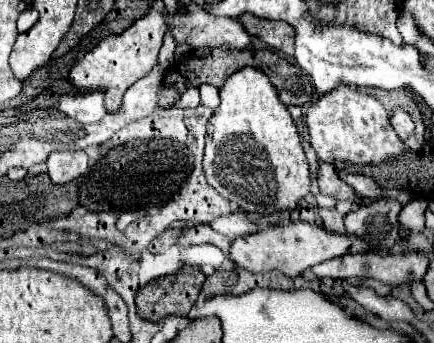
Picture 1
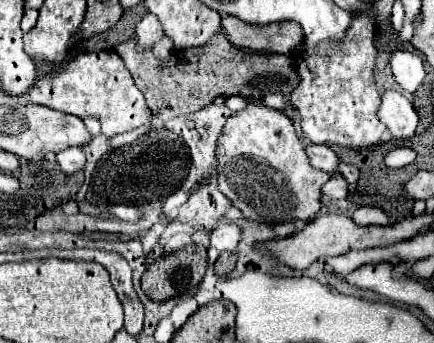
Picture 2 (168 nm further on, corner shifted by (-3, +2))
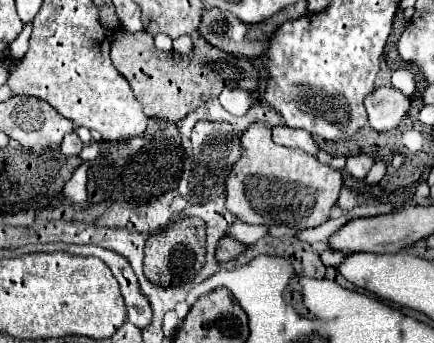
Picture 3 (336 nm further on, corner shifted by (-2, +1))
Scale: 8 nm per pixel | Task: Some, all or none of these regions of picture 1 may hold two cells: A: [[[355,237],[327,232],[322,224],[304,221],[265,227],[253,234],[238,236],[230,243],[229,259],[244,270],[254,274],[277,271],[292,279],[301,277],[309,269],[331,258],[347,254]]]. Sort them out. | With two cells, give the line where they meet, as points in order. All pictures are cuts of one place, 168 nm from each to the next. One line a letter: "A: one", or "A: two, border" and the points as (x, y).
A: one

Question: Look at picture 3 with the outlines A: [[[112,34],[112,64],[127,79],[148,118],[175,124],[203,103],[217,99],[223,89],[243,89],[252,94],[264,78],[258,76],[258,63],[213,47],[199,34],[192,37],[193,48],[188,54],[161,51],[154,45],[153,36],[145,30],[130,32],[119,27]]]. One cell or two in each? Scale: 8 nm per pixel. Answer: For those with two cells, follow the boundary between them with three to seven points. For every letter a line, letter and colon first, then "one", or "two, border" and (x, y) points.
A: one

